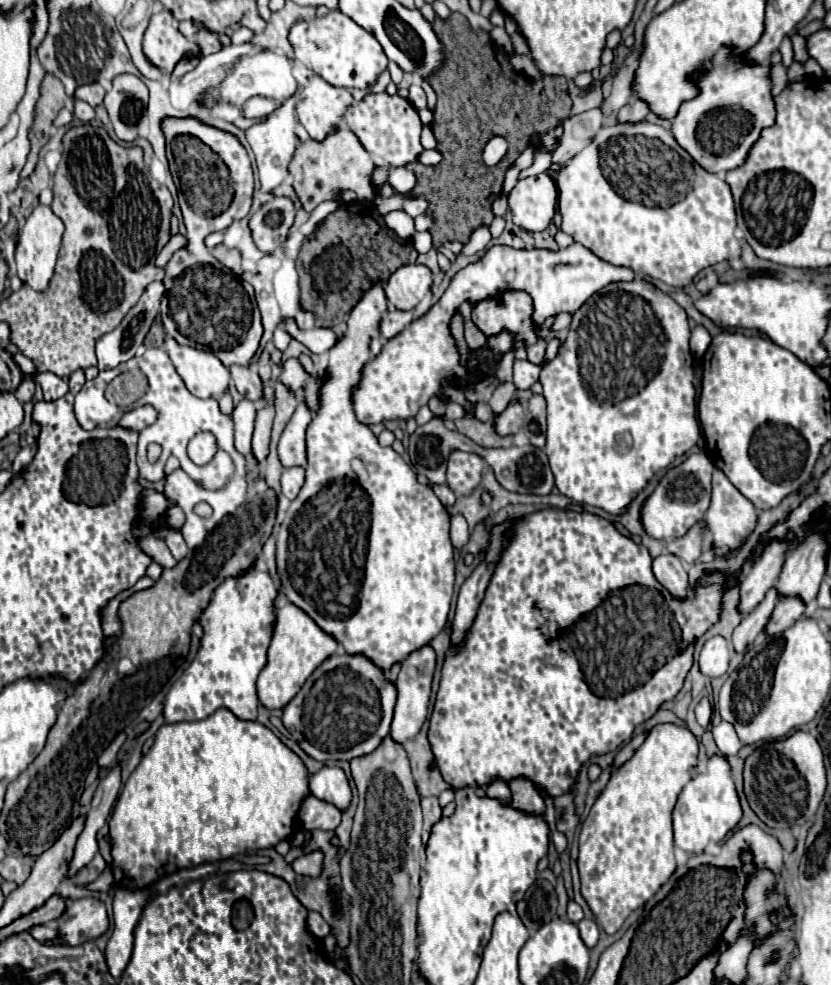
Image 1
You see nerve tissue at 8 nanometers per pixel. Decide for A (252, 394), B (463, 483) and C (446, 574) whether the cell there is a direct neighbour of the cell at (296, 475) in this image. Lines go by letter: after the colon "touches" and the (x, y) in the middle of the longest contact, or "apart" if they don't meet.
A: apart
B: apart
C: touches (300, 487)

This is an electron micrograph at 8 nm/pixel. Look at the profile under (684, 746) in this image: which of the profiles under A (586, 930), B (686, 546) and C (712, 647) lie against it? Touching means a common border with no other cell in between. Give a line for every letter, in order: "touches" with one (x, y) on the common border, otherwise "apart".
A: touches (595, 923)
B: apart
C: apart

